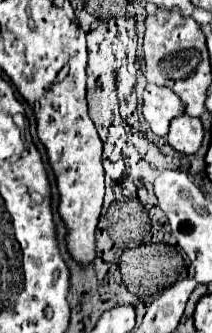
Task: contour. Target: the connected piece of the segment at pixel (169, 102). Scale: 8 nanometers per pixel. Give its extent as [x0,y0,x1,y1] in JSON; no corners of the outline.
[143,84,185,136]

